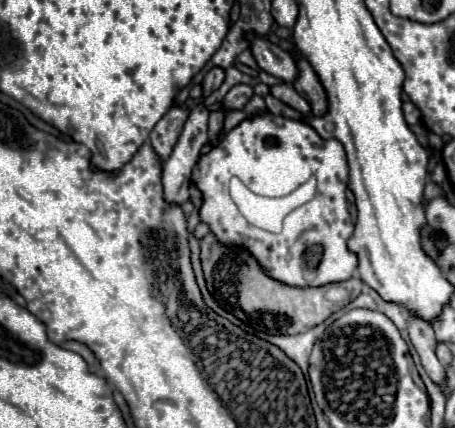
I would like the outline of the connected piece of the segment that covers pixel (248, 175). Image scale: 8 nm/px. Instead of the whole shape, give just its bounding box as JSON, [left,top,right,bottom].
[190,112,358,288]

